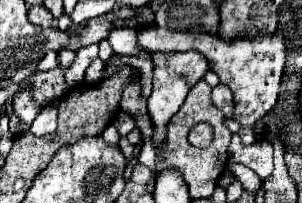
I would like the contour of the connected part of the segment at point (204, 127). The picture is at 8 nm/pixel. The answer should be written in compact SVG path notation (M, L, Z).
M199 123L191 129L189 142L197 148L207 148L213 138L212 127L208 123Z

